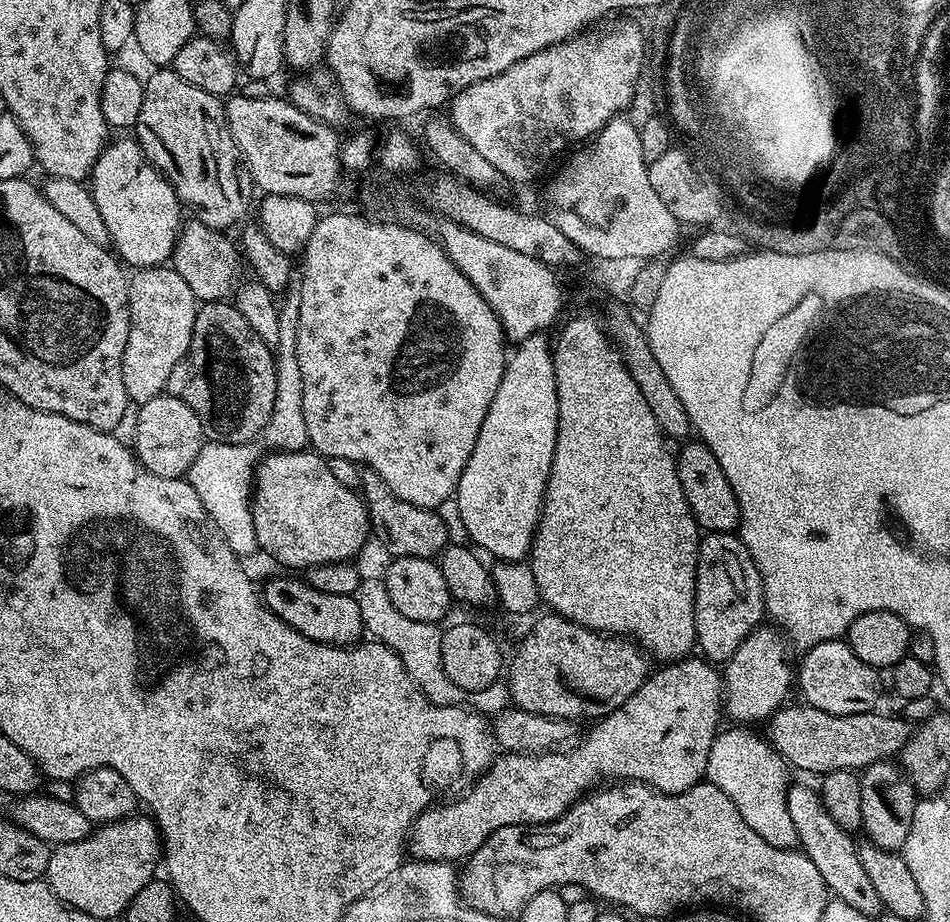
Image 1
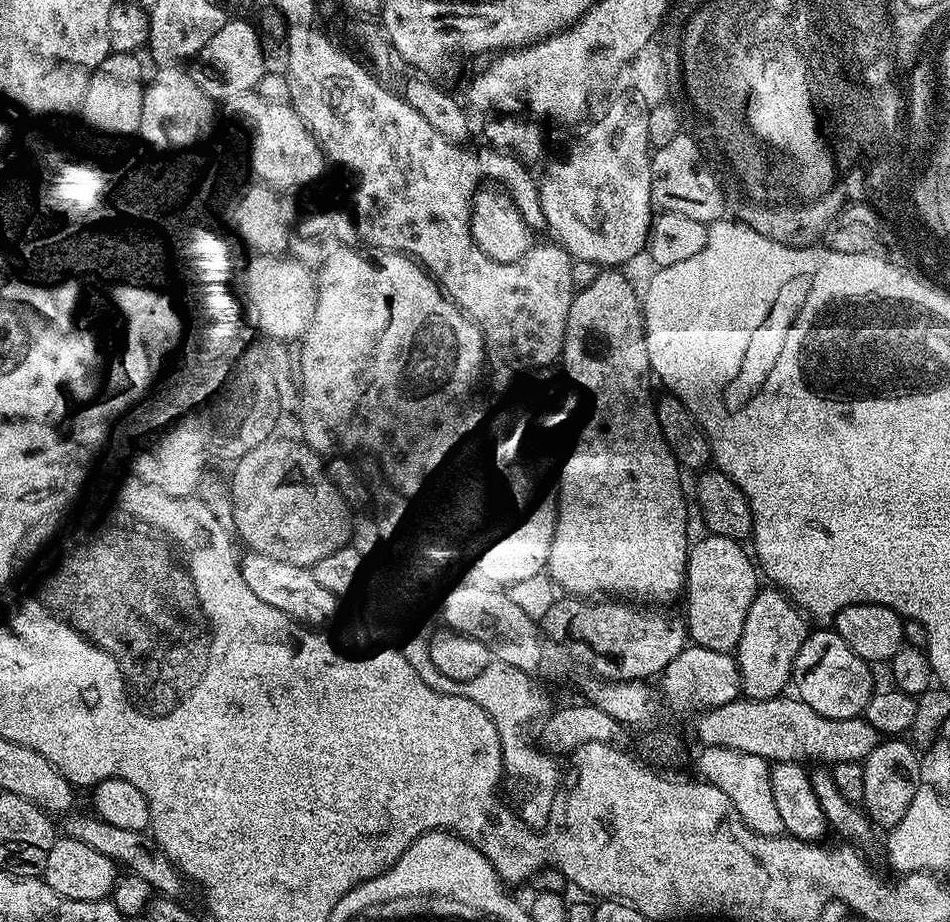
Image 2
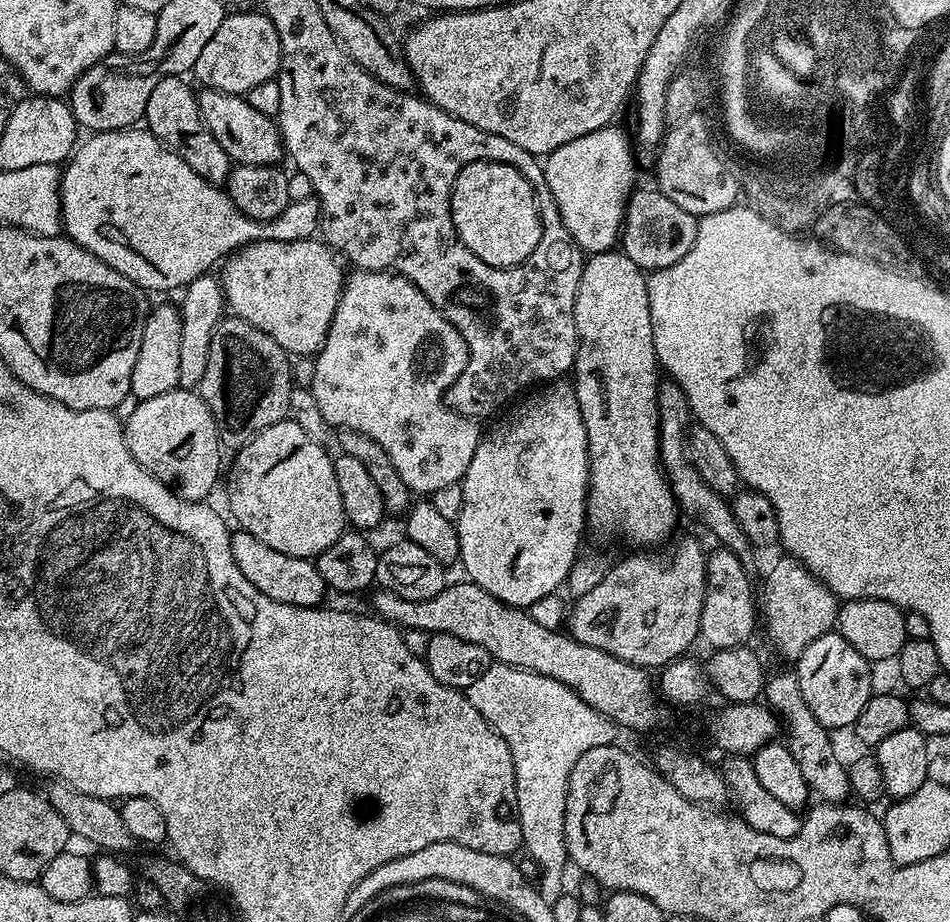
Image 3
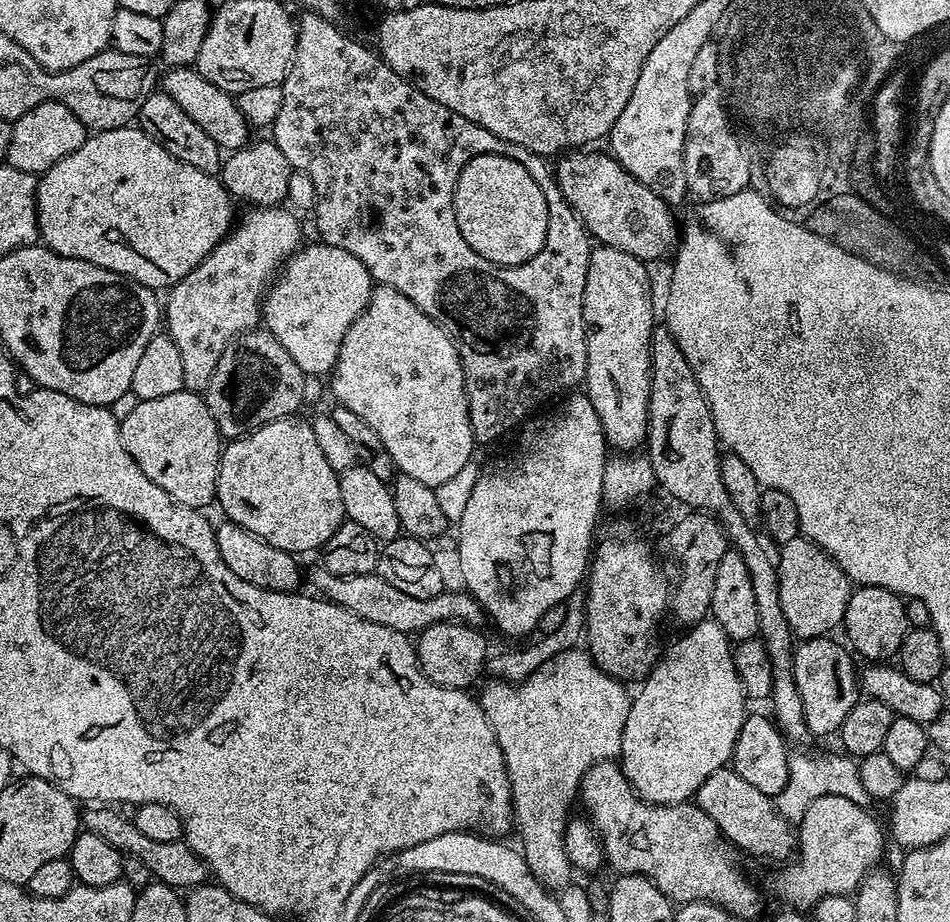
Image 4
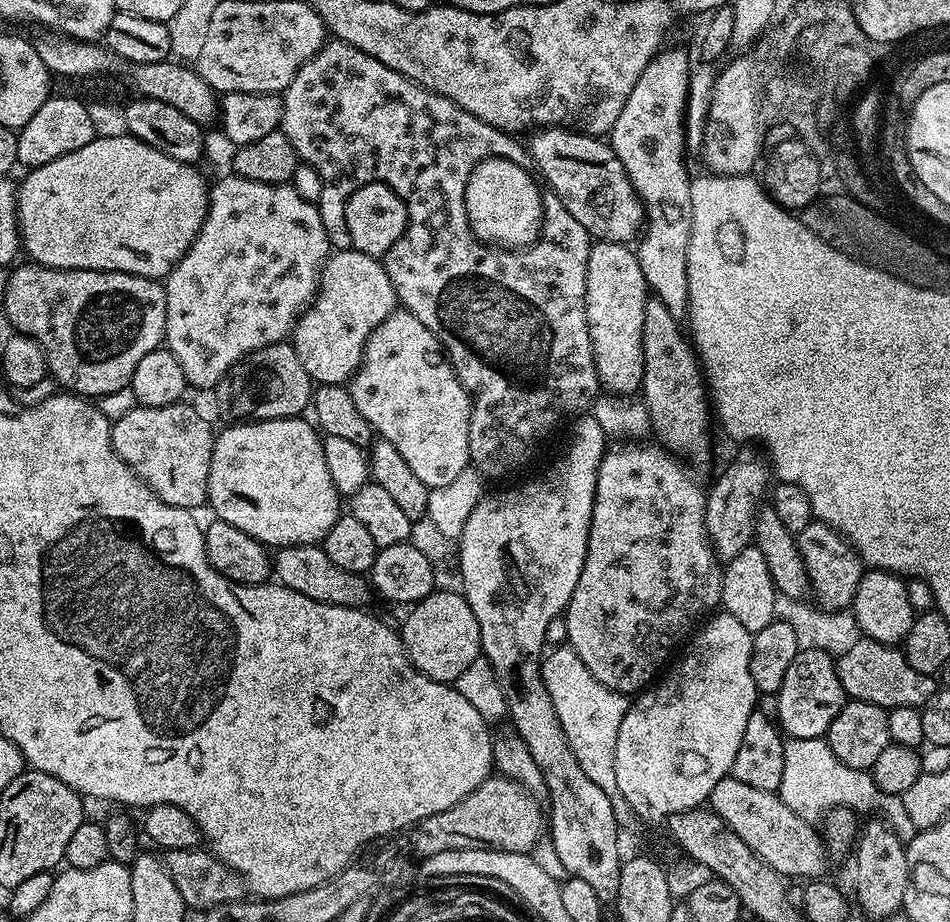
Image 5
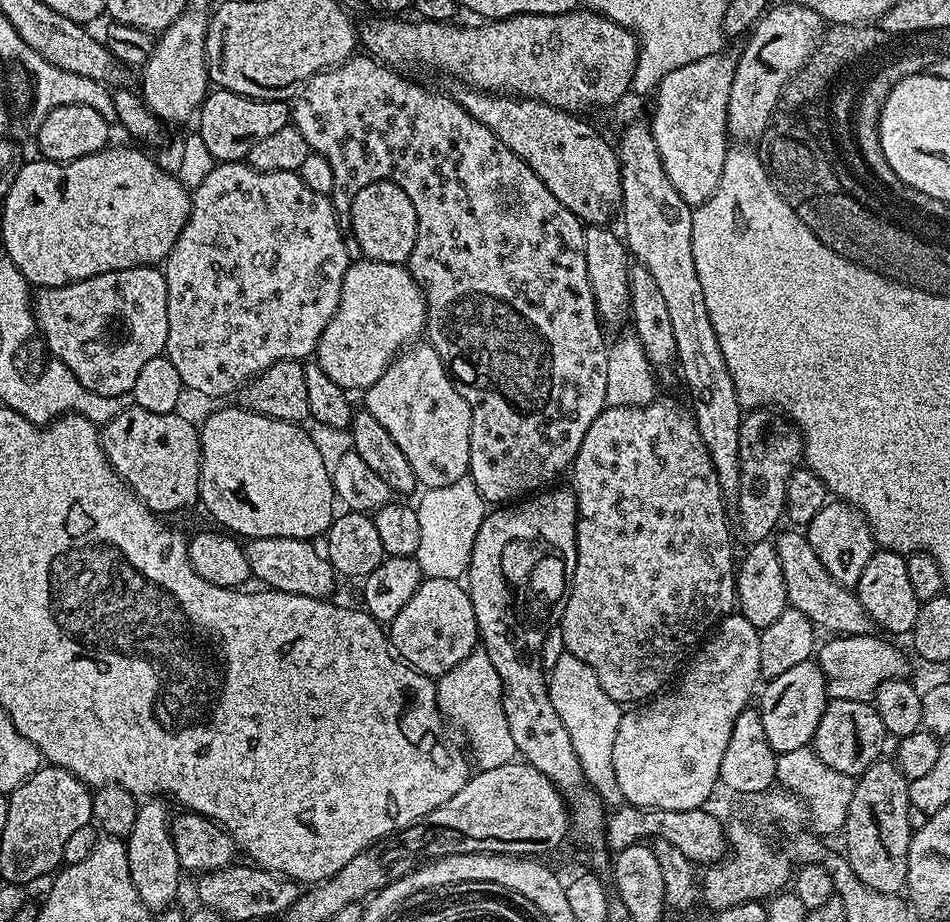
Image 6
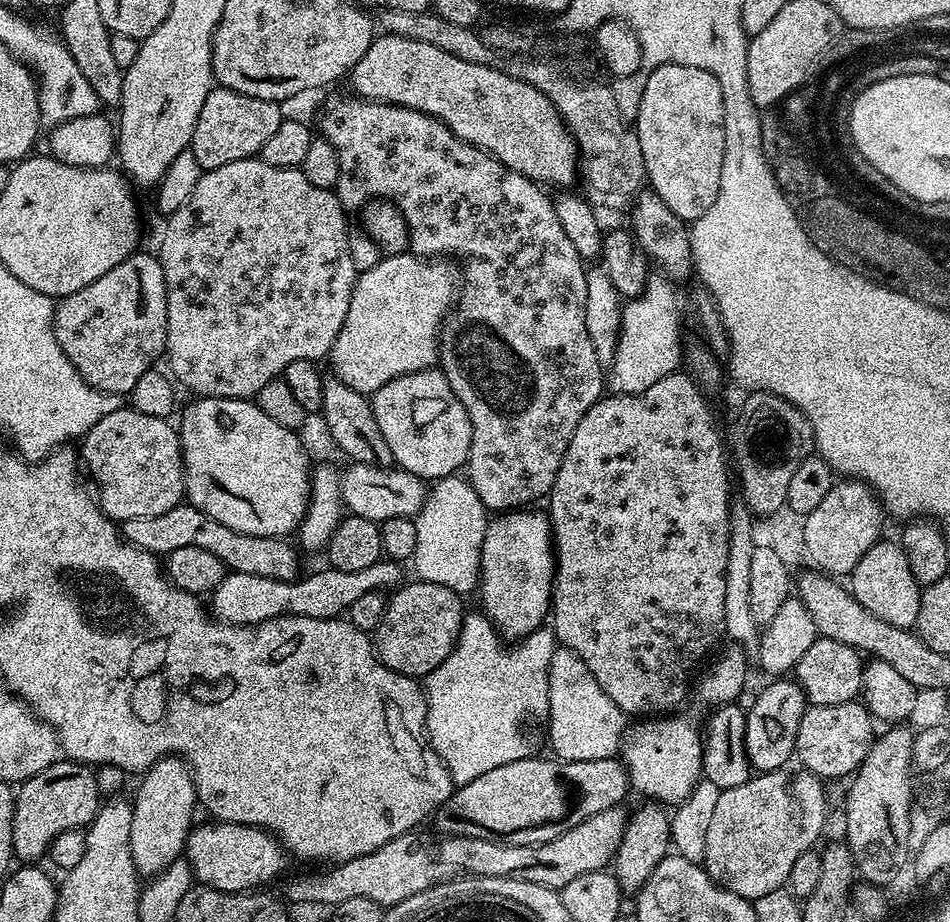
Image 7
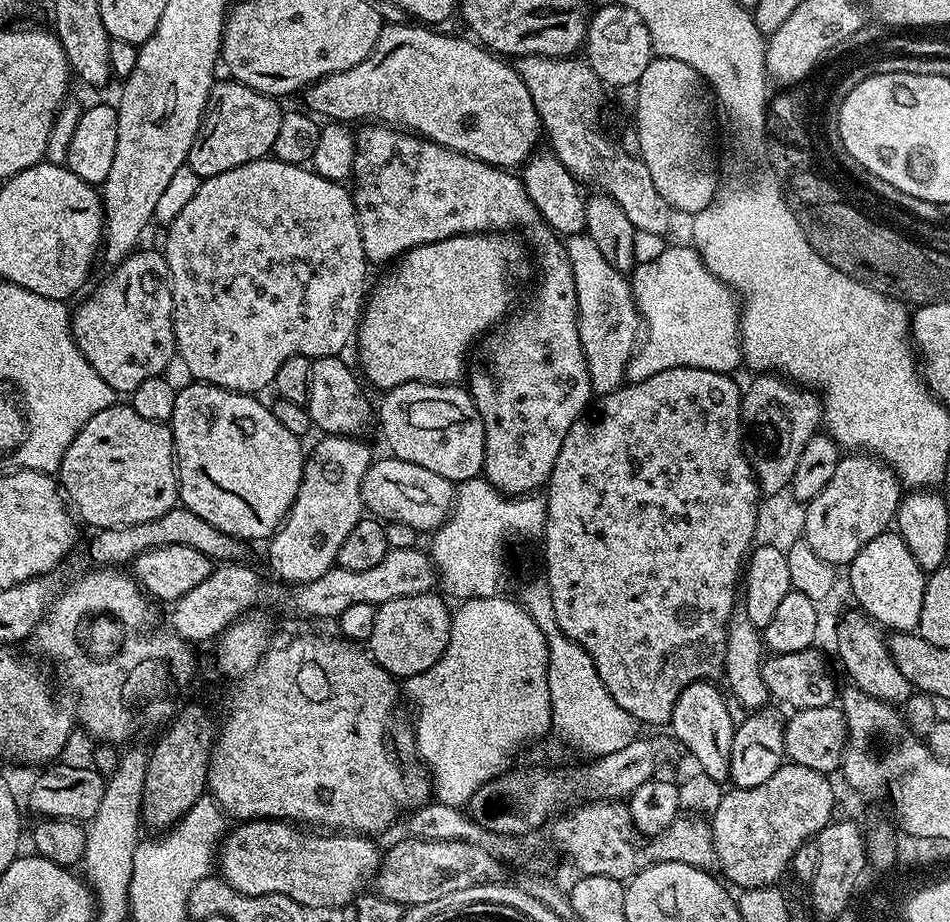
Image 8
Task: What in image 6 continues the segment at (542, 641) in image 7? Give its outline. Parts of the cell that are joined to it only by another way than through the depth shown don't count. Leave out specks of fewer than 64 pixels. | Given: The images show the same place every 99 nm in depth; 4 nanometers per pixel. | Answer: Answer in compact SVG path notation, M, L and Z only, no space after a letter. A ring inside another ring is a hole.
M482 650L471 652L454 670L450 670L444 676L435 681L436 685L436 705L440 708L441 717L448 720L464 735L464 740L468 743L467 751L472 751L471 759L477 760L479 770L494 770L503 764L513 763L517 759L518 753L514 746L514 738L510 738L510 726L506 726L506 714L502 710L502 682L498 678L498 670L490 666L490 658Z

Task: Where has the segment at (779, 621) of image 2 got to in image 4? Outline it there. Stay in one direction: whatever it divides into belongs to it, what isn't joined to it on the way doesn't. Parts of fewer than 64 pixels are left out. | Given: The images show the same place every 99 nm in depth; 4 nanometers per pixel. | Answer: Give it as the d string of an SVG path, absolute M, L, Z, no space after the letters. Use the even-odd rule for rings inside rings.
M795 536L790 542L779 545L780 556L775 557L778 574L778 598L782 602L782 614L790 626L793 637L801 641L827 637L841 627L850 602L854 585L847 574L805 536Z

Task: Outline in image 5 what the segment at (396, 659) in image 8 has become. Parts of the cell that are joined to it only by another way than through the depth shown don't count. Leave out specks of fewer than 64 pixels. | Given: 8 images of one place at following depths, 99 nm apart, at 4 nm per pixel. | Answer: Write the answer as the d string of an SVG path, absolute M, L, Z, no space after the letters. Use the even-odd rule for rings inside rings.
M433 590L429 596L407 609L408 617L404 625L399 625L398 635L408 661L423 676L435 684L455 685L457 678L470 670L474 661L481 659L478 618L474 618L474 610L470 610L467 598L459 591L440 591Z

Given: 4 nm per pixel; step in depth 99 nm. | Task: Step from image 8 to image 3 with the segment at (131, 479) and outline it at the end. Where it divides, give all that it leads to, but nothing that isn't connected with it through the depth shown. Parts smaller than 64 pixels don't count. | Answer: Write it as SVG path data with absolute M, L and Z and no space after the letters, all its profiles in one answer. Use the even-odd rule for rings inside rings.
M179 387L173 392L158 394L158 398L139 401L134 414L130 414L130 418L123 421L123 426L126 446L130 454L151 476L168 485L177 496L181 496L184 500L204 502L209 499L208 495L211 494L212 487L220 476L222 445L214 418L199 391Z

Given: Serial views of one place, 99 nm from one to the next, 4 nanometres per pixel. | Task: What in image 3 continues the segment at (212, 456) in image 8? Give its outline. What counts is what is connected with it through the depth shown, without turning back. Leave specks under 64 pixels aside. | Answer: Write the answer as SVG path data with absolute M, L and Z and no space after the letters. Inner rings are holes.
M285 418L253 436L235 453L232 473L228 476L228 508L243 531L254 534L258 542L266 542L282 554L315 558L326 546L334 546L346 530L342 494L338 494L338 478L334 478L333 457L325 445L314 442L290 418Z

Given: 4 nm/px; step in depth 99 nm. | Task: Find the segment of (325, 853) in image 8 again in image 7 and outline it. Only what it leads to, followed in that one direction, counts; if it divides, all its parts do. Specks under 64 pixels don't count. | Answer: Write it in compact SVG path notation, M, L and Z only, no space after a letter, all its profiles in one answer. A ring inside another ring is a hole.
M227 822L197 823L188 833L186 845L186 863L192 870L193 877L207 888L223 892L251 893L259 884L268 884L276 880L284 872L284 856L286 852L275 836L263 828L255 828L252 824L229 824Z

